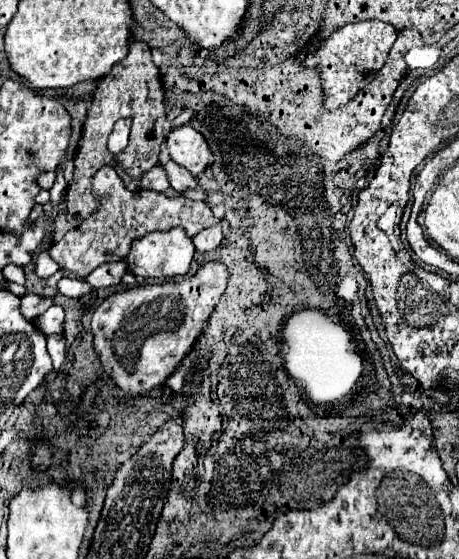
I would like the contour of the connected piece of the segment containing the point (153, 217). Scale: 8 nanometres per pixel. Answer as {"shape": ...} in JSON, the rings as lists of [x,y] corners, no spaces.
{"shape":[[[109,166],[101,168],[93,176],[93,194],[99,196],[101,208],[97,214],[87,218],[79,228],[69,230],[59,242],[55,242],[49,250],[49,256],[59,264],[63,270],[73,272],[77,278],[85,278],[97,266],[105,262],[121,262],[133,240],[155,232],[155,230],[171,230],[175,226],[183,228],[187,236],[197,236],[203,228],[219,224],[219,218],[213,216],[211,208],[205,202],[195,202],[185,196],[165,196],[155,190],[137,190],[131,192],[123,186],[117,172]]]}

